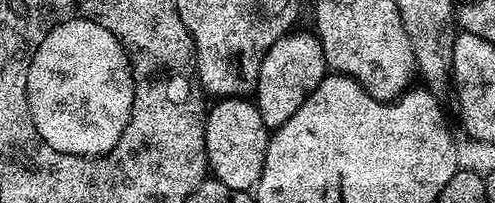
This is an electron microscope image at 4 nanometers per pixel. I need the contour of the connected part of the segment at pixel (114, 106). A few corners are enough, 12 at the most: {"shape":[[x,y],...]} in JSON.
{"shape":[[69,18],[26,75],[54,151],[100,158],[127,127],[130,60],[112,32]]}

